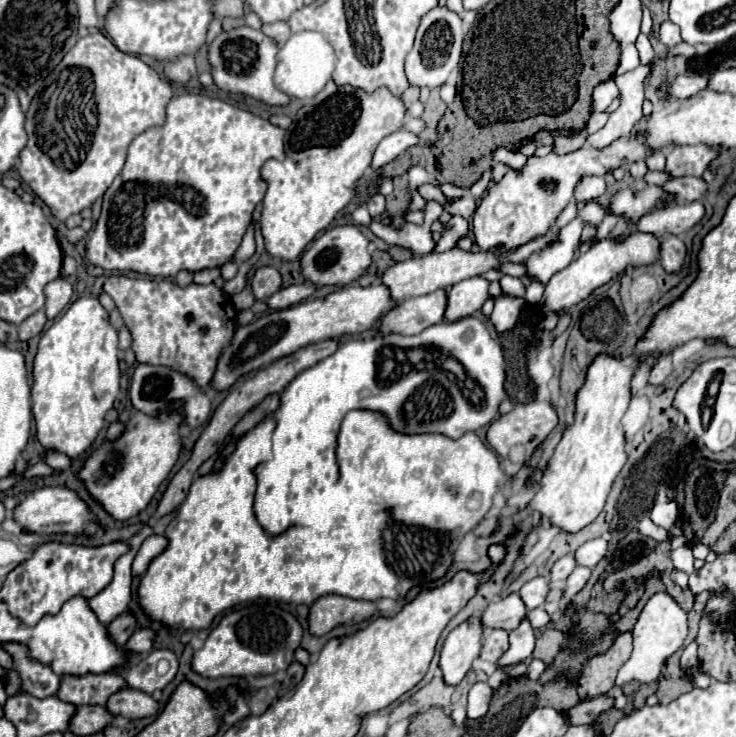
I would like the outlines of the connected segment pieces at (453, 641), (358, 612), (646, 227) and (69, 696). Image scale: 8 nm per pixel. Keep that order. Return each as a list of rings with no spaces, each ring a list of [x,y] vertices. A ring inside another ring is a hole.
[[[477,616],[467,618],[455,630],[449,632],[449,636],[443,642],[439,662],[447,684],[453,686],[459,684],[471,670],[471,664],[481,650],[481,636],[483,636],[483,624],[481,618]]]
[[[323,596],[311,606],[309,632],[323,636],[339,624],[359,624],[369,620],[377,612],[377,606],[367,600],[349,600],[345,596]]]
[[[701,202],[673,204],[669,208],[643,216],[633,228],[641,232],[653,232],[657,236],[667,236],[667,234],[681,236],[689,232],[695,224],[699,224],[703,216],[705,216],[705,206]]]
[[[85,674],[85,676],[61,676],[59,698],[75,706],[99,704],[105,706],[109,696],[127,688],[123,674]]]

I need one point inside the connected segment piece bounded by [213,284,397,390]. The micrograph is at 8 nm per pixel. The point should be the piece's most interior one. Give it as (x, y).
(354, 309)

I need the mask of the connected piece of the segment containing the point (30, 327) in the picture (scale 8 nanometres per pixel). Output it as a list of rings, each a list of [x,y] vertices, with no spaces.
[[[39,310],[39,312],[35,312],[33,316],[29,316],[29,318],[19,326],[19,340],[29,340],[29,338],[37,336],[37,334],[43,330],[45,322],[47,322],[45,310]]]

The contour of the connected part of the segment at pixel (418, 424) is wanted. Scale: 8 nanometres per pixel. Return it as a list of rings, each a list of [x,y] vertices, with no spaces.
[[[467,316],[455,322],[441,322],[423,330],[417,336],[387,334],[369,340],[339,342],[337,352],[319,360],[315,366],[299,372],[279,394],[273,430],[273,460],[259,464],[253,474],[257,492],[253,512],[261,528],[269,536],[279,536],[291,526],[337,526],[341,520],[351,520],[351,504],[337,500],[337,434],[347,412],[371,410],[387,418],[389,426],[401,434],[443,434],[453,440],[465,432],[479,430],[495,420],[505,394],[505,354],[491,338],[485,324]]]

